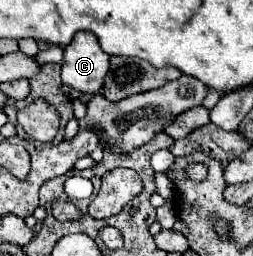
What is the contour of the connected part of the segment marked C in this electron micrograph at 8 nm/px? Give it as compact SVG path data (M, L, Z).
M79 31L69 47L65 47L61 81L83 95L93 95L101 91L107 71L109 55L101 51L97 37L93 33Z

